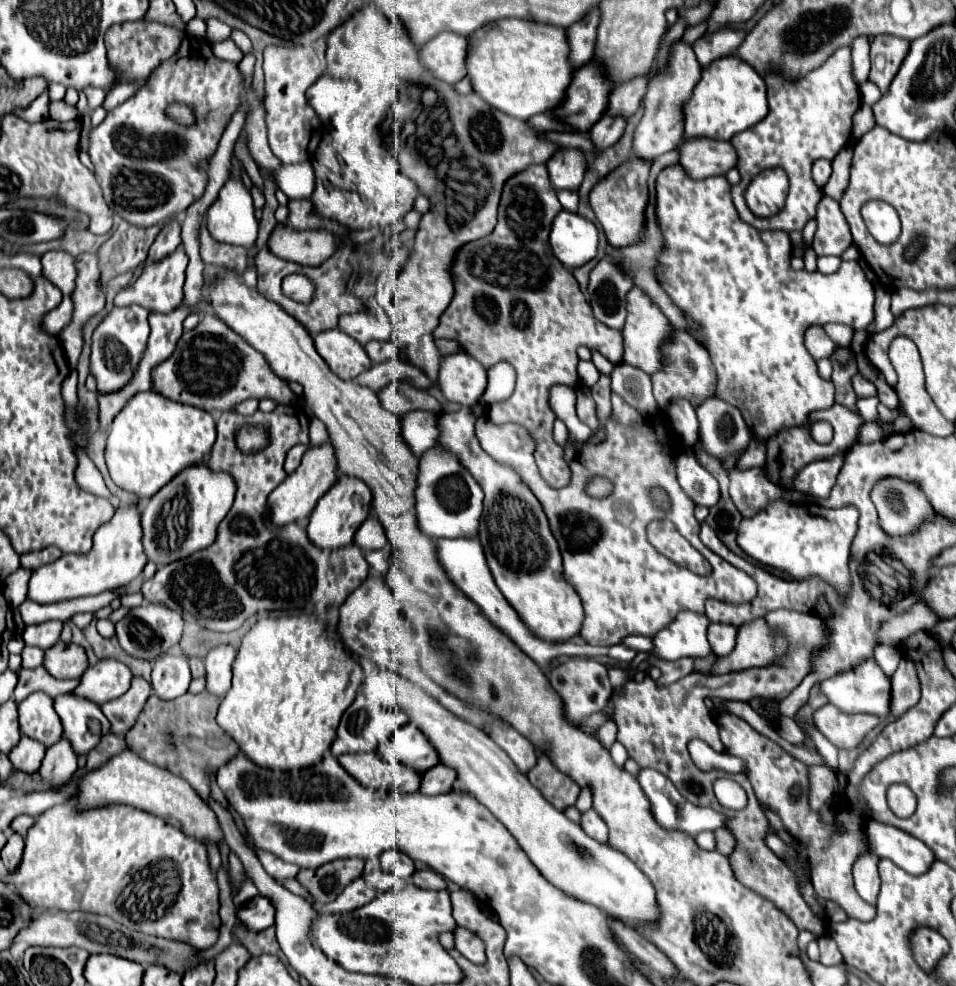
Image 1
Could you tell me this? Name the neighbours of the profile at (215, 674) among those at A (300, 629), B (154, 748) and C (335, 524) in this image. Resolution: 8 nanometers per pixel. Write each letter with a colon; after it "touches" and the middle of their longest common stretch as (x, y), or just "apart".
A: touches (232, 675)
B: touches (212, 694)
C: apart

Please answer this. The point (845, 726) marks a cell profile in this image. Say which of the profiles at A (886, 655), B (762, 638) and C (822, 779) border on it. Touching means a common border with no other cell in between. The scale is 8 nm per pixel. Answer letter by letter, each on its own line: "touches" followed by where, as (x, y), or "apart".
A: apart
B: apart
C: apart

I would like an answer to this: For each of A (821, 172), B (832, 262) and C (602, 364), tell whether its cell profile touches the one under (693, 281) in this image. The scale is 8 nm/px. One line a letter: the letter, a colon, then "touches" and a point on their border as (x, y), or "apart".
A: apart
B: touches (829, 272)
C: apart

